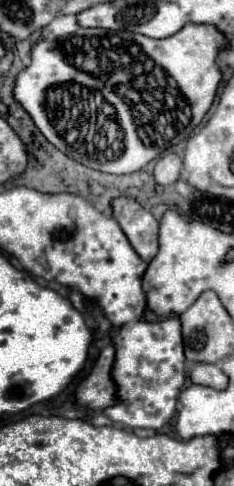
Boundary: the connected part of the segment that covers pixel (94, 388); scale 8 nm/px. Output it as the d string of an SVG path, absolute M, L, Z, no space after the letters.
M106 346L88 378L84 378L76 390L76 400L90 408L108 408L118 404L116 384L112 380L112 364L114 364L114 346Z

